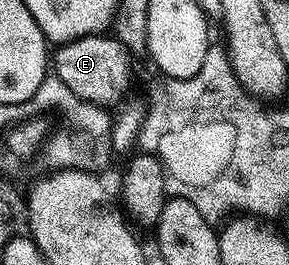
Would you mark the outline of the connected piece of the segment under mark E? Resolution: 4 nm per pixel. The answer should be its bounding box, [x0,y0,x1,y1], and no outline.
[52,34,128,109]

